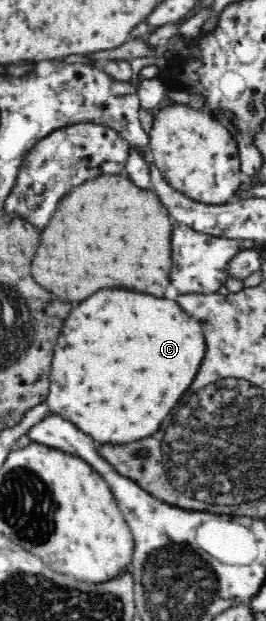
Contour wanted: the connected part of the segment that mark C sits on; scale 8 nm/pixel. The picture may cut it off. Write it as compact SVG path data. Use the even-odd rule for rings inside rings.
M100 289L76 305L54 345L51 385L45 400L49 411L71 421L94 441L136 441L158 431L162 419L194 381L206 353L203 329L172 299L130 289Z

